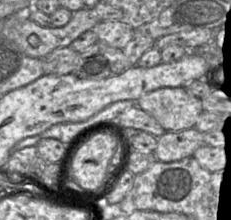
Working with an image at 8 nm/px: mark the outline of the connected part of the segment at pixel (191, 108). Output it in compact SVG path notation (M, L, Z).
M162 87L147 92L134 104L155 118L166 132L179 132L193 128L203 112L201 99L190 95L184 87Z

